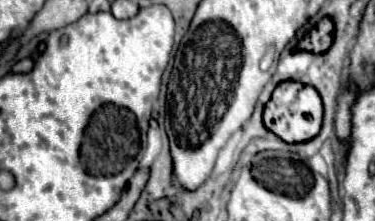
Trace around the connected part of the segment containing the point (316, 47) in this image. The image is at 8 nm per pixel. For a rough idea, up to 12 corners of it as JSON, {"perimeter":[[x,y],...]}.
{"perimeter":[[323,18],[299,44],[321,54],[333,44],[333,20]]}

